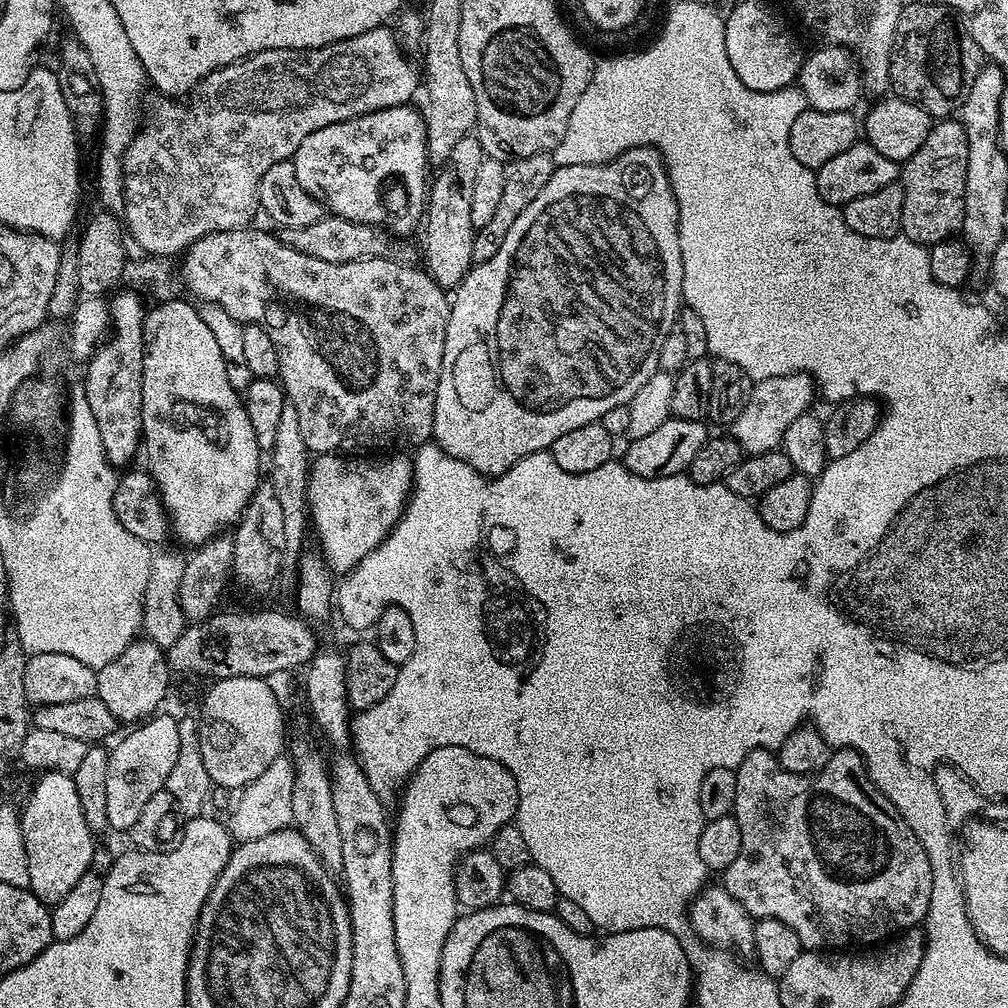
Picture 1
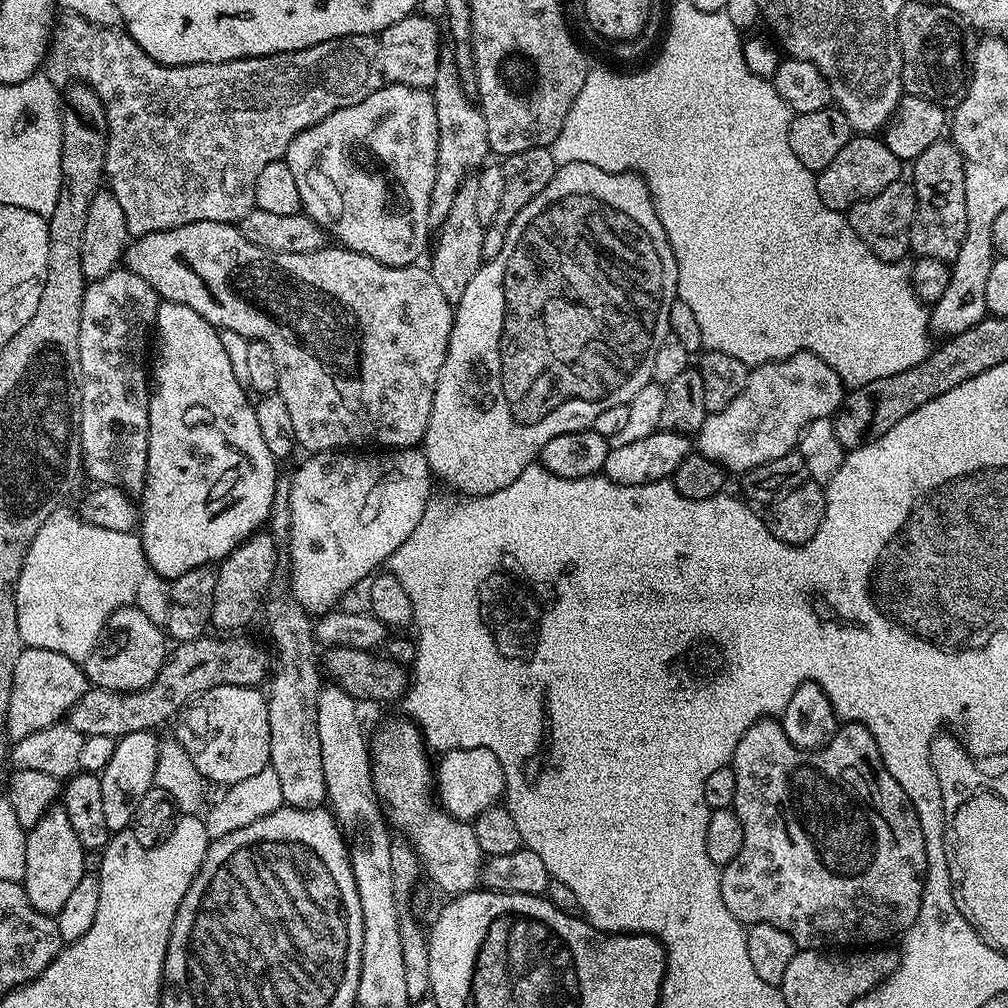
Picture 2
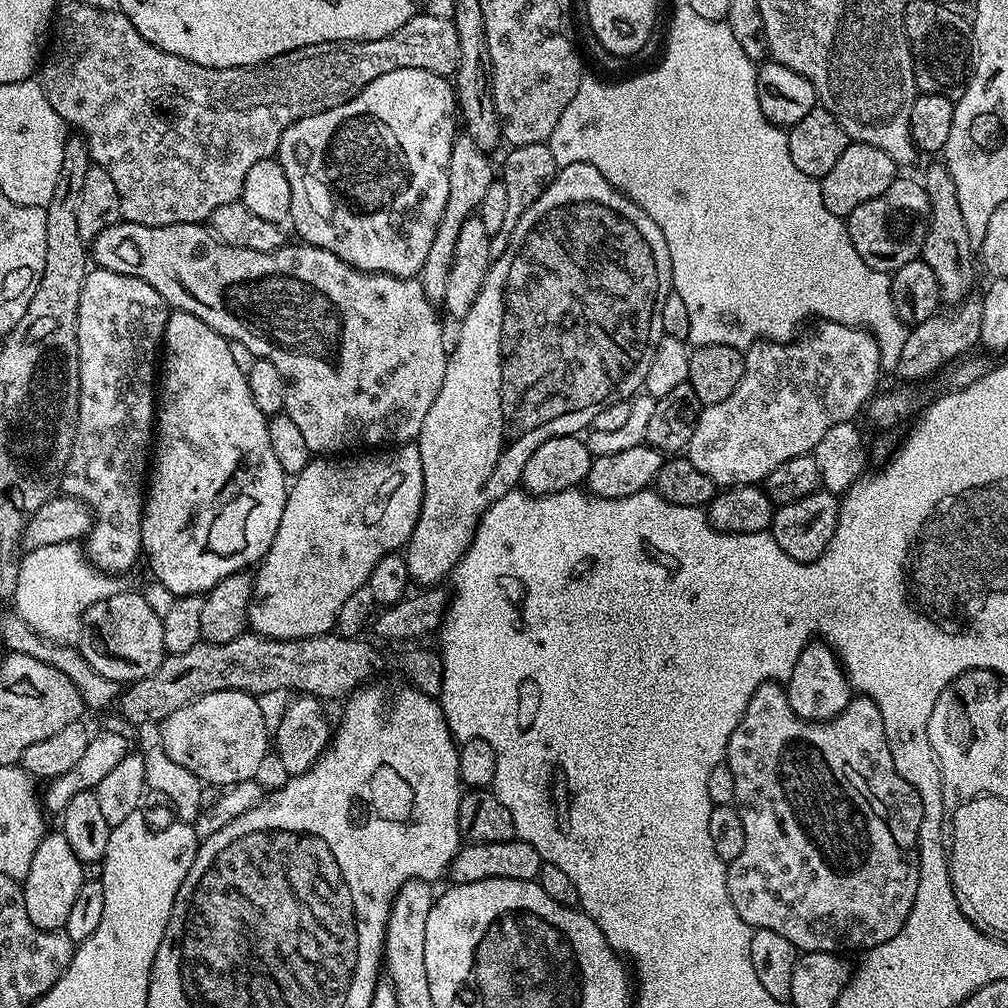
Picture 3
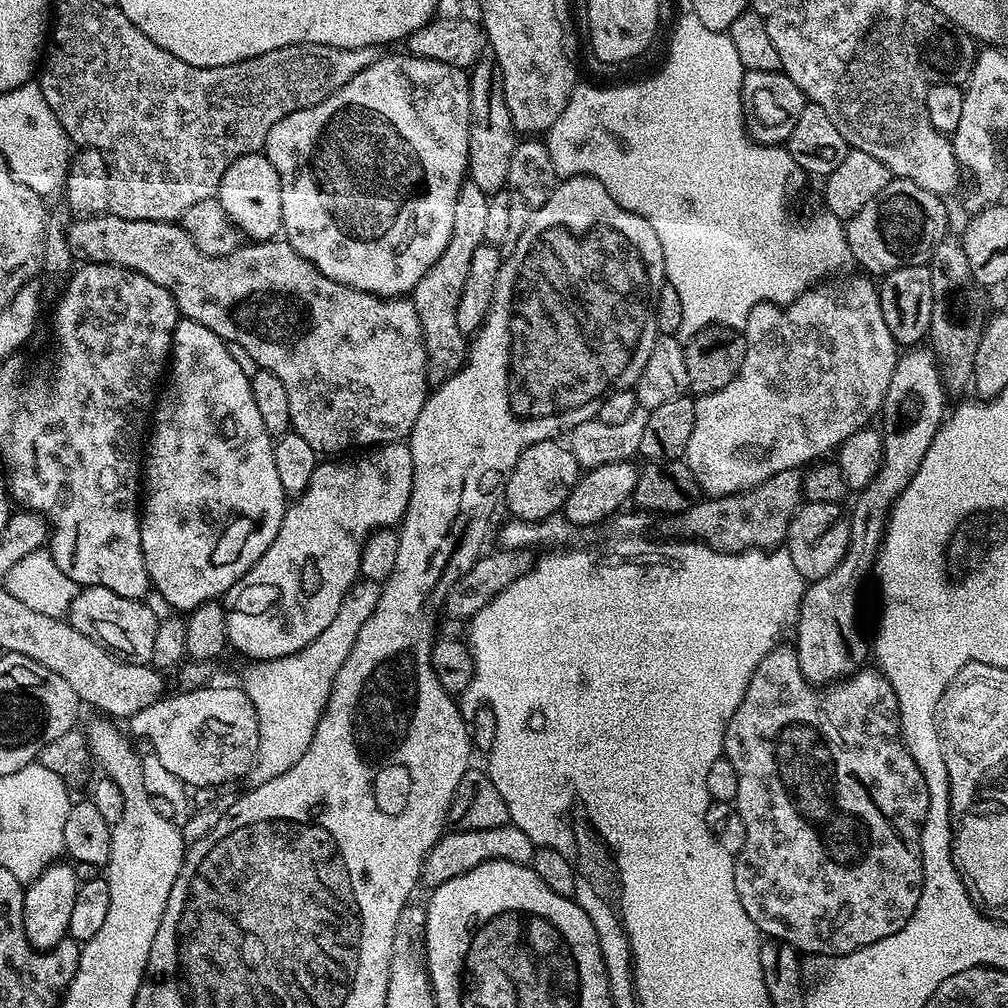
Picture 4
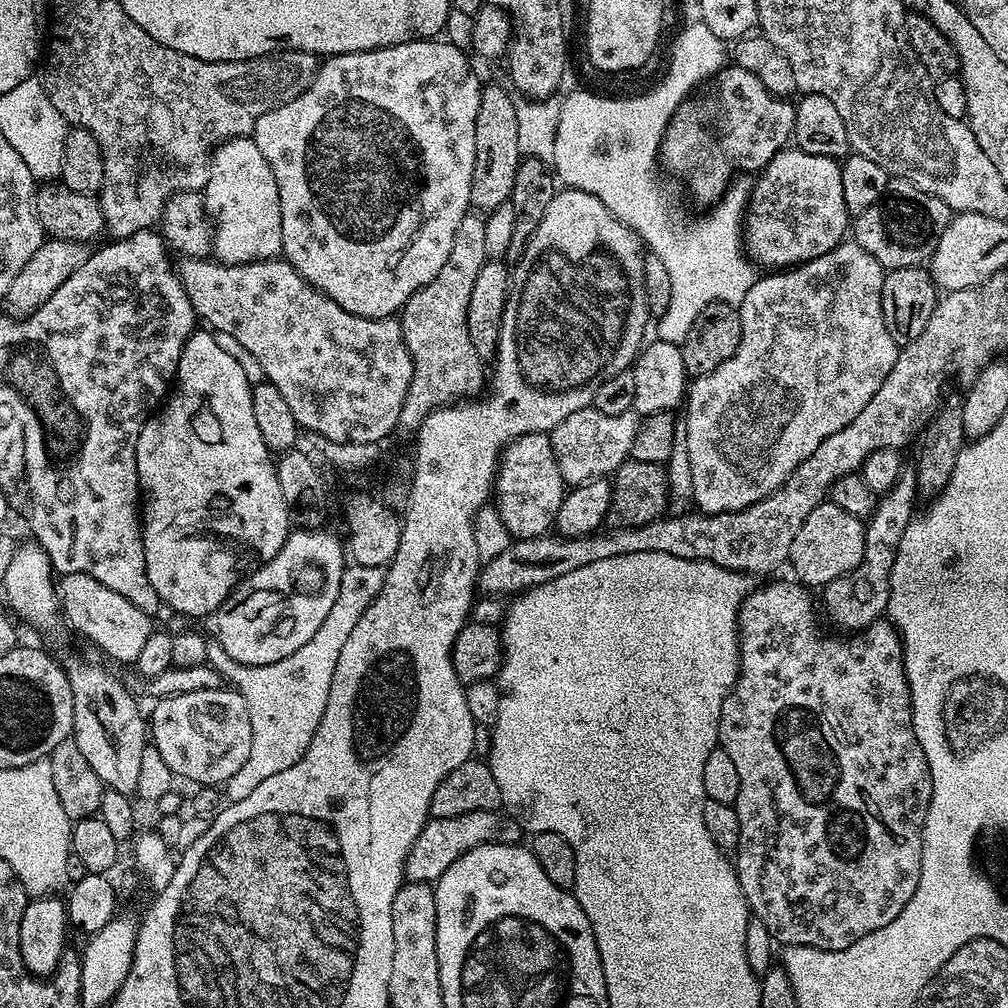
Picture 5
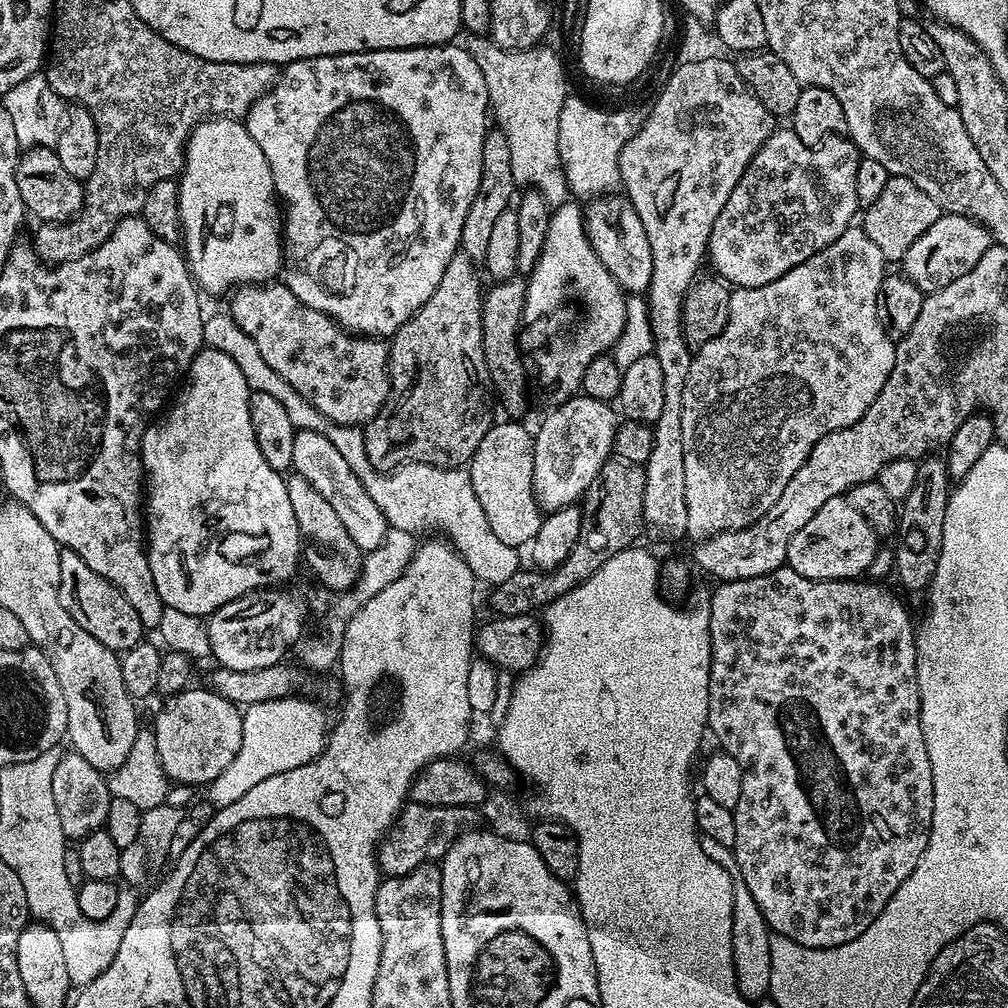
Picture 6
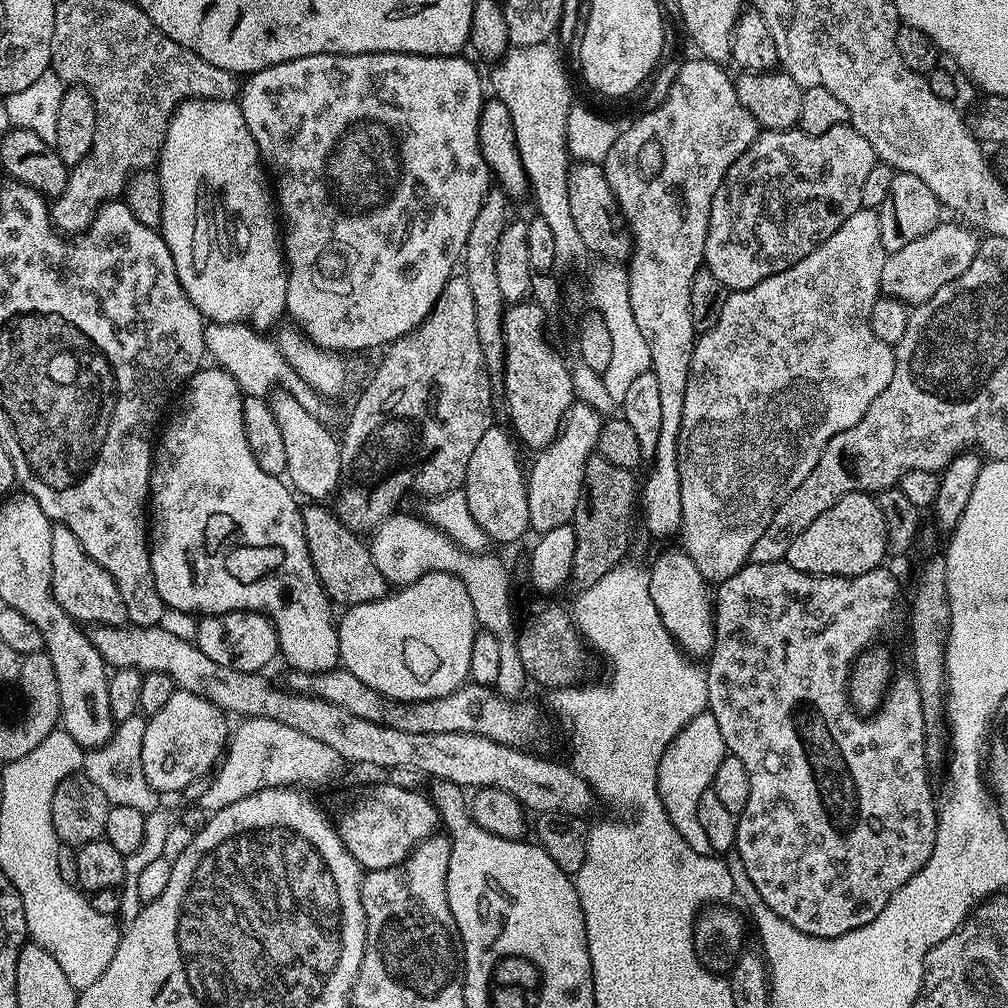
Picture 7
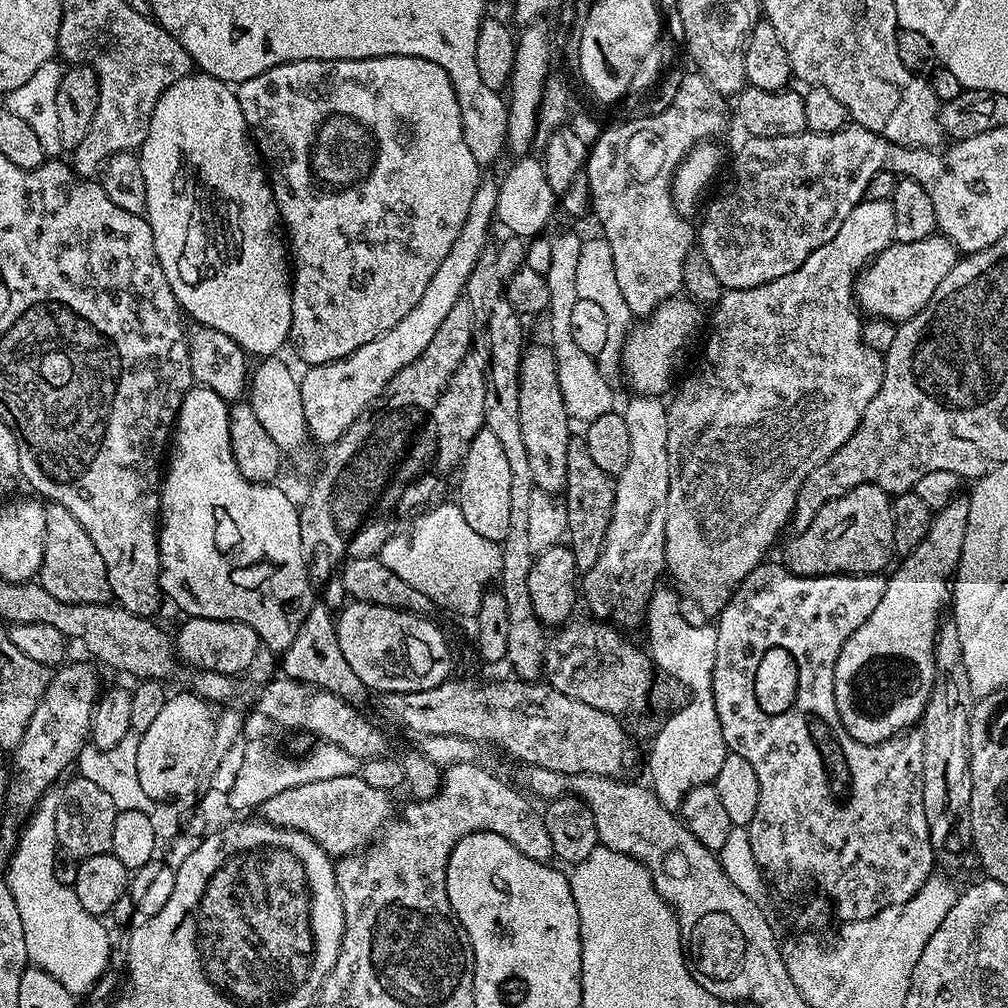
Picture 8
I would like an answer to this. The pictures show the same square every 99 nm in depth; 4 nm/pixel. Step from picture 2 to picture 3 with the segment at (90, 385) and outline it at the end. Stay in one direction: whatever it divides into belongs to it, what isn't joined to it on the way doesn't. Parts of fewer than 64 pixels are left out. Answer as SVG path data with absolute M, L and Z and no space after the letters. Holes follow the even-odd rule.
M93 267L86 274L82 282L82 298L78 298L78 374L80 375L80 397L78 398L78 412L76 414L76 439L78 443L73 448L66 471L58 481L58 488L63 495L73 496L87 504L92 510L94 523L86 537L86 555L93 565L107 570L112 574L128 572L142 556L140 539L142 538L142 518L144 517L144 497L146 495L146 473L150 468L150 445L154 440L154 413L158 407L158 353L162 348L166 322L170 315L168 304L142 278L130 278L130 274L114 274L114 270Z

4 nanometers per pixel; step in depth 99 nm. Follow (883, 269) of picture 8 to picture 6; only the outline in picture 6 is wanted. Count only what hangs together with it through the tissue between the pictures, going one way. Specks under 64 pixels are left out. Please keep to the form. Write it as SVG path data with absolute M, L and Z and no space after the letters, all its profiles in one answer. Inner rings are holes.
M941 214L938 222L906 250L902 261L903 275L910 278L925 294L931 294L942 290L942 286L950 286L954 278L962 278L974 266L978 266L978 258L986 254L986 250L992 247L994 241L990 233L978 222L974 222L968 216L954 216Z

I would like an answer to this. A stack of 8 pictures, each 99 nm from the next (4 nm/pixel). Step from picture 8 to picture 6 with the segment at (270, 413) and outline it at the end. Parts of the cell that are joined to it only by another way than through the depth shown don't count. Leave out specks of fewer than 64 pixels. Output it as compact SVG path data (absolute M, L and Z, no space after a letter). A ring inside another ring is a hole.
M297 431L295 446L293 447L293 459L293 471L306 478L306 482L313 486L314 490L317 490L318 494L330 503L330 506L334 507L348 535L354 539L354 544L362 552L374 549L381 544L382 538L385 537L389 529L384 514L370 498L368 492L364 490L359 478L351 472L339 450L326 436L318 434L318 432Z

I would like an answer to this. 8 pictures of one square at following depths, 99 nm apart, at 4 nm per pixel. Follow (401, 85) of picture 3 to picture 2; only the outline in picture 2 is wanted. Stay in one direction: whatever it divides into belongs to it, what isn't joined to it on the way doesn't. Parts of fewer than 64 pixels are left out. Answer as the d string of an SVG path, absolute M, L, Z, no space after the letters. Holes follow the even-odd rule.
M388 84L384 88L374 90L374 94L370 94L370 98L362 98L362 102L358 102L354 106L346 106L342 110L322 118L322 122L302 130L302 134L298 134L294 138L294 142L290 142L286 162L290 166L290 174L294 174L294 182L298 185L300 207L305 216L308 216L314 222L318 222L318 226L322 226L325 234L331 239L332 236L336 239L333 241L337 245L349 248L351 252L366 254L370 258L393 268L394 266L417 263L421 259L419 256L423 252L425 255L426 249L429 247L428 211L430 210L430 194L434 190L434 170L436 169L437 158L438 110L434 106L431 91L426 88L406 86L405 84Z

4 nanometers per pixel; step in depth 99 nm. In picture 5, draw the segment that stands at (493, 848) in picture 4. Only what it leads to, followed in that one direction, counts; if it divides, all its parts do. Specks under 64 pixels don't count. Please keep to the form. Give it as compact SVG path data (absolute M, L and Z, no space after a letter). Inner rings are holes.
M474 810L470 814L458 814L458 818L429 819L418 834L414 846L410 846L410 854L404 863L404 879L413 884L432 884L440 880L462 854L474 850L483 844L520 844L522 829L514 817L501 815L499 811Z

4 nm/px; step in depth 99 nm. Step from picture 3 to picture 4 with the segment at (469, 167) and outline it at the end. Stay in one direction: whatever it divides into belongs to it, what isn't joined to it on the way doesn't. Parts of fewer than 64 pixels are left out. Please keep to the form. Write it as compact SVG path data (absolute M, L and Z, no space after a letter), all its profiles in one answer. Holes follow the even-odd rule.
M466 182L460 188L458 203L454 206L454 230L450 230L450 242L442 250L442 258L422 274L422 282L414 286L410 299L418 318L422 322L422 338L428 355L428 378L439 386L449 380L468 359L469 341L458 330L458 298L462 298L462 286L466 286L466 273L470 270L470 258L474 250L482 246L486 234L486 217L489 193L478 190L478 186Z

